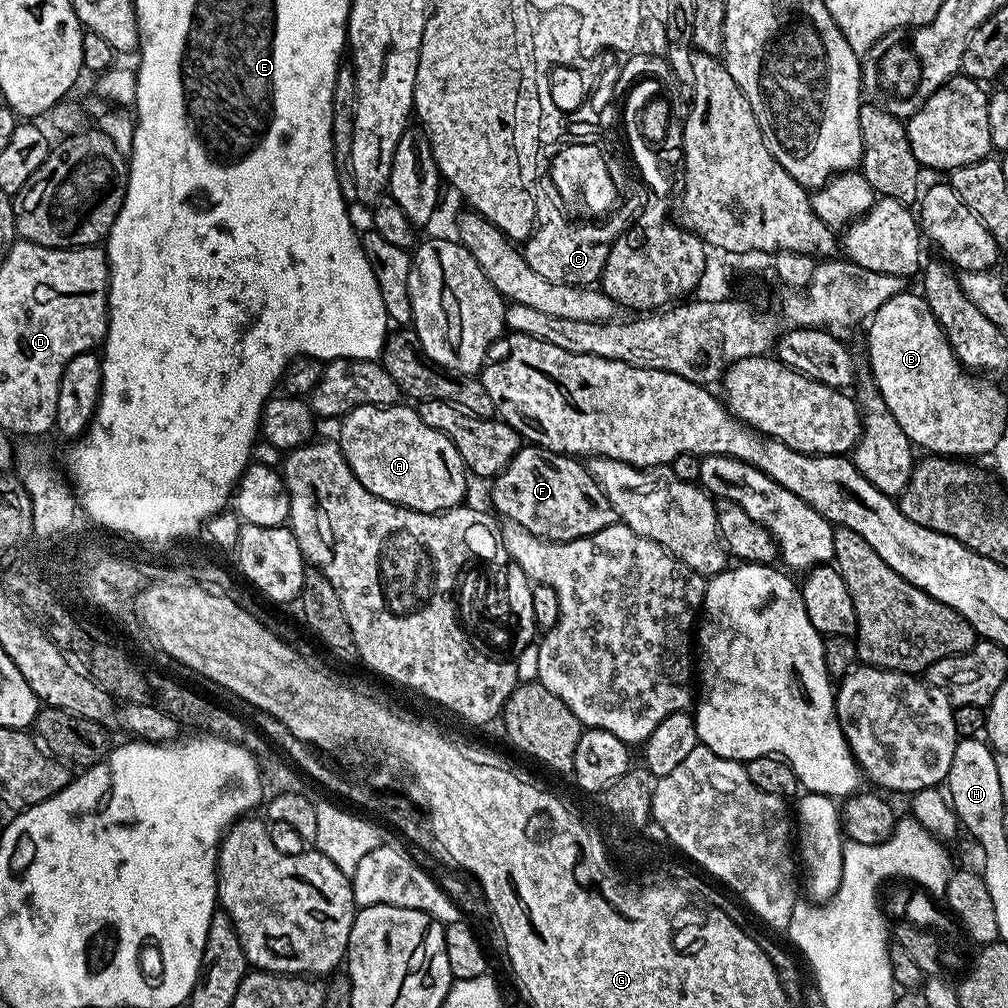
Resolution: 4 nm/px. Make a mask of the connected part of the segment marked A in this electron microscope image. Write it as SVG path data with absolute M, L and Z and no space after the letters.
M401 402L390 407L358 406L348 412L339 424L340 436L337 435L336 440L340 452L346 458L351 472L375 497L432 515L459 507L465 501L463 498L470 476L457 447L440 431L426 425L413 405L410 407Z

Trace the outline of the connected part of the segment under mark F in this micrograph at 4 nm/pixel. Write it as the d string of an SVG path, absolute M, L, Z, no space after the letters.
M521 446L518 454L491 481L492 504L505 517L507 523L517 524L543 540L577 540L583 536L593 536L598 530L617 523L618 517L610 498L594 482L587 467L579 459L566 456L562 452L552 452L549 448Z

